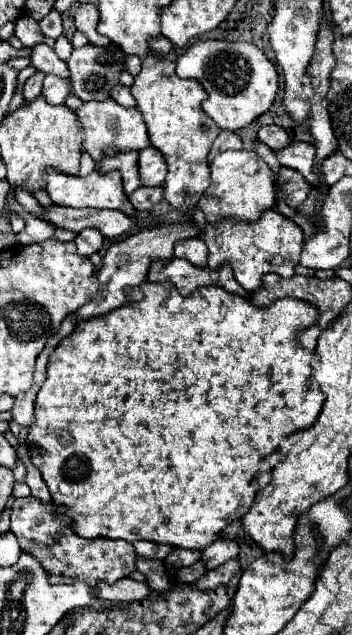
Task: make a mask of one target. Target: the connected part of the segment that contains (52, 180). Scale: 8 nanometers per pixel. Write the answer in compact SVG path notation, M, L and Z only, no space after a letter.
M57 170L47 172L47 194L51 200L59 206L69 206L69 208L109 208L109 210L121 210L123 214L133 216L137 210L133 210L131 202L127 200L121 184L119 172L109 172L109 174L99 174L93 170L89 176L67 176Z

